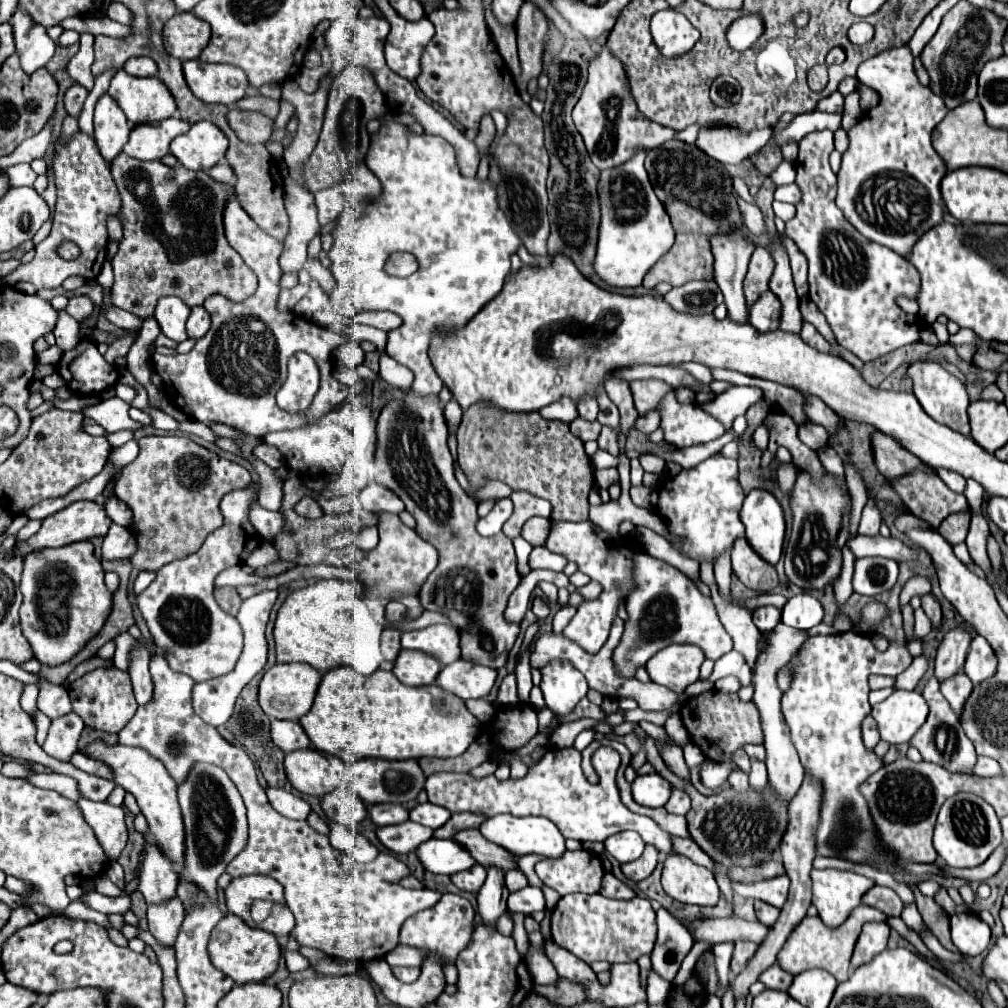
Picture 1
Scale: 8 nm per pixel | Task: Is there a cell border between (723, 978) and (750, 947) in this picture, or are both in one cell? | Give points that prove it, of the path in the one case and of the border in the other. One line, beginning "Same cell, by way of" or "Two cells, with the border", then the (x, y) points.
Two cells, with the border (732, 975), (731, 959), (734, 944)

